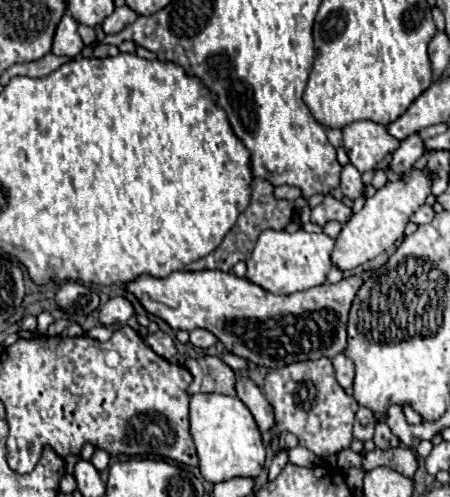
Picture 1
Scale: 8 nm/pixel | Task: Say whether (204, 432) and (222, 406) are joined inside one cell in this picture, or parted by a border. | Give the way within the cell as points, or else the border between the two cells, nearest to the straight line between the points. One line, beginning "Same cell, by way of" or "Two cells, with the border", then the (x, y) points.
Same cell, by way of (212, 419)

